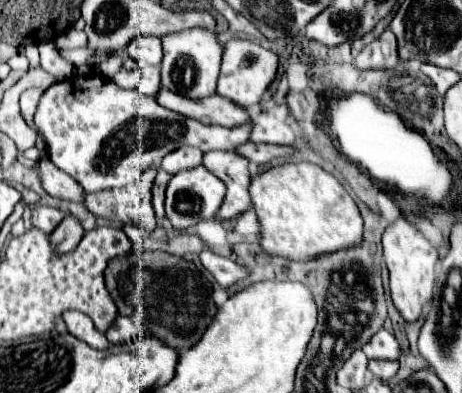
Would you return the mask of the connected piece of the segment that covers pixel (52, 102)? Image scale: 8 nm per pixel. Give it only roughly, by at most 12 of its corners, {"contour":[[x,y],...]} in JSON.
{"contour":[[100,75],[50,85],[34,123],[86,193],[178,147],[232,151],[204,125]]}

